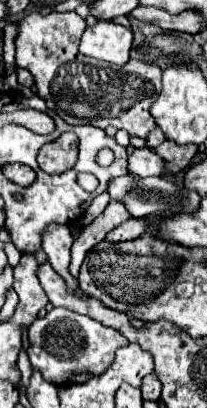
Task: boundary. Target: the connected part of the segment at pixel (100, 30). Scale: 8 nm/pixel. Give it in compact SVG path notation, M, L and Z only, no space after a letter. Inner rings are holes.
M96 22L92 28L86 28L80 52L84 56L104 60L116 66L124 66L130 60L132 48L132 30L114 24L114 22Z

